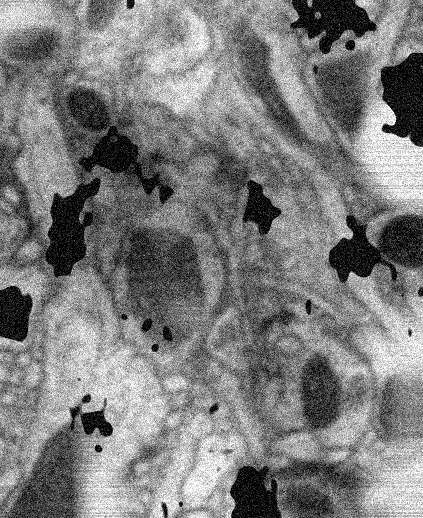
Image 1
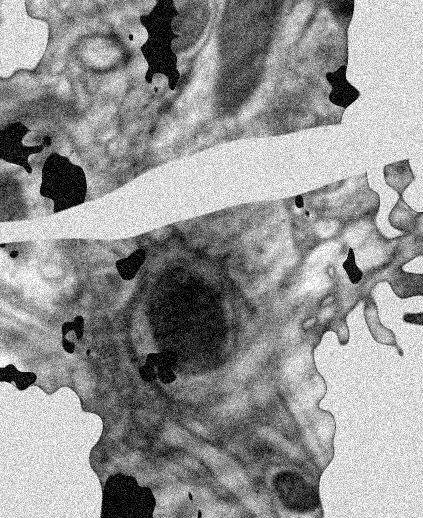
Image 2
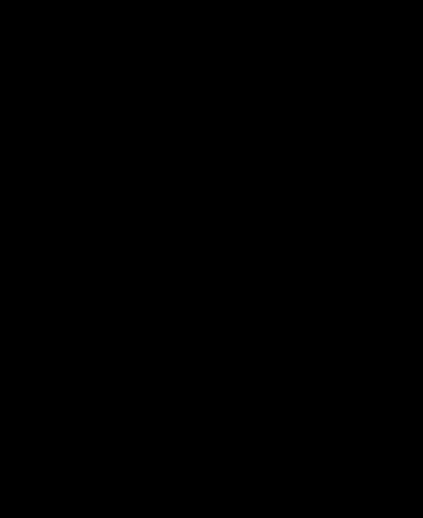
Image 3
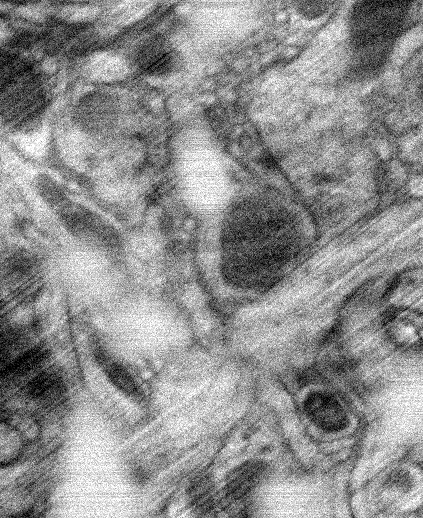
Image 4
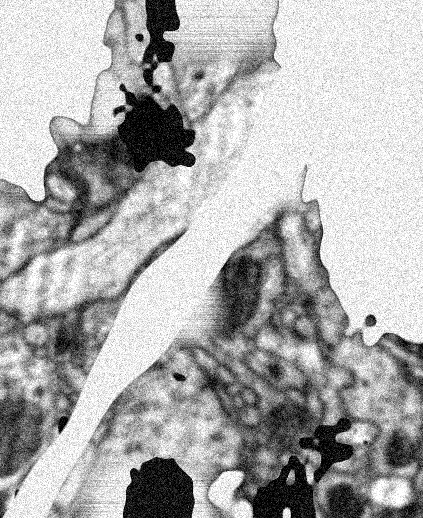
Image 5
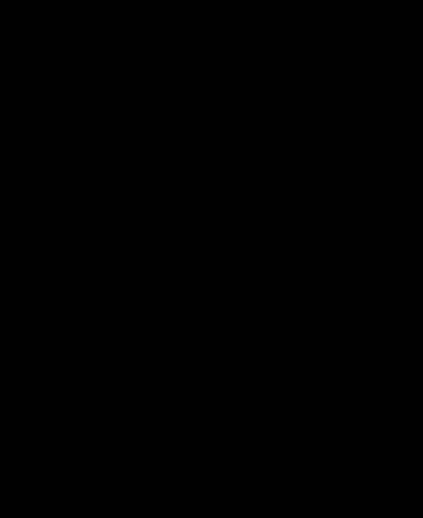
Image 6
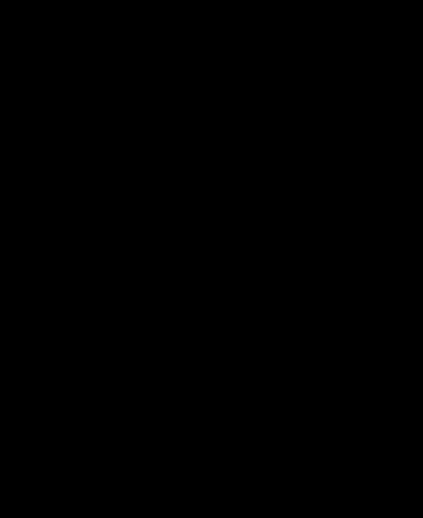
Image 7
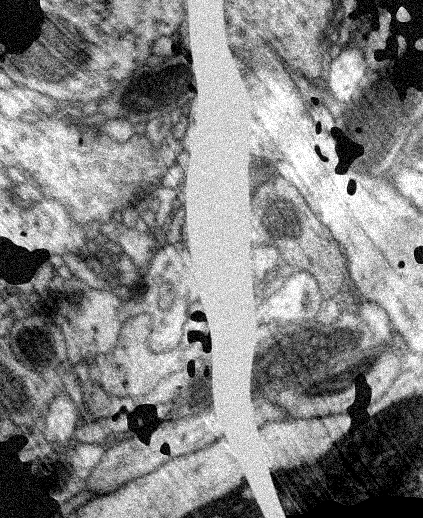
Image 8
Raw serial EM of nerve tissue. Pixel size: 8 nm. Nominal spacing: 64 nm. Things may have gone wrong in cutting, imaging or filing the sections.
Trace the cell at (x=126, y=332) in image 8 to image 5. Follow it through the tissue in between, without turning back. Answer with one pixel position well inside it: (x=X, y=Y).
(x=382, y=396)

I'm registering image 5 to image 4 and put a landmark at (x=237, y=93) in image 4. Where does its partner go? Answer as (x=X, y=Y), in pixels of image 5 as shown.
(x=254, y=459)

